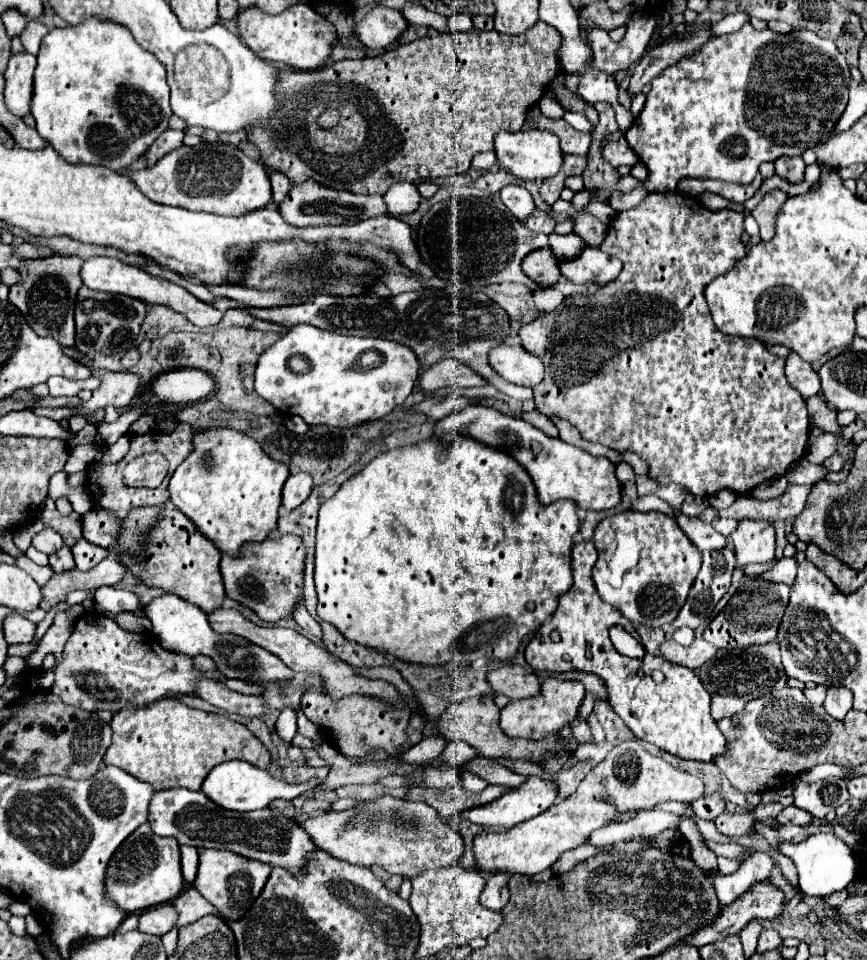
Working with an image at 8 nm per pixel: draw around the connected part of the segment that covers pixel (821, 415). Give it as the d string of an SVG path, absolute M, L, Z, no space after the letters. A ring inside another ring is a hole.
M812 396L810 400L806 400L806 406L814 426L820 426L824 432L834 432L834 434L840 432L840 426L836 422L836 410L826 406L818 396Z

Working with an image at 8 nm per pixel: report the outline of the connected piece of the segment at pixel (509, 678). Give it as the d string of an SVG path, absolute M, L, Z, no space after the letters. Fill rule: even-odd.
M506 664L506 666L494 668L488 672L486 680L496 694L504 694L512 700L534 696L536 690L540 688L538 676L518 664Z

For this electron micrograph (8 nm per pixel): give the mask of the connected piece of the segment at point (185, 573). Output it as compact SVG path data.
M166 510L164 520L150 536L146 558L138 564L138 574L144 584L172 592L198 606L204 614L212 614L226 598L220 576L220 554L222 552L214 546L214 542L208 540L188 516L182 516L182 512L176 510Z

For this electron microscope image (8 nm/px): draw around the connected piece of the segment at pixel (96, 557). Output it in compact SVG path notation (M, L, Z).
M80 540L72 546L72 554L74 554L74 560L76 560L76 568L78 570L90 570L92 566L96 566L102 558L106 558L110 552L100 548L100 546L94 546L90 544L88 540Z

